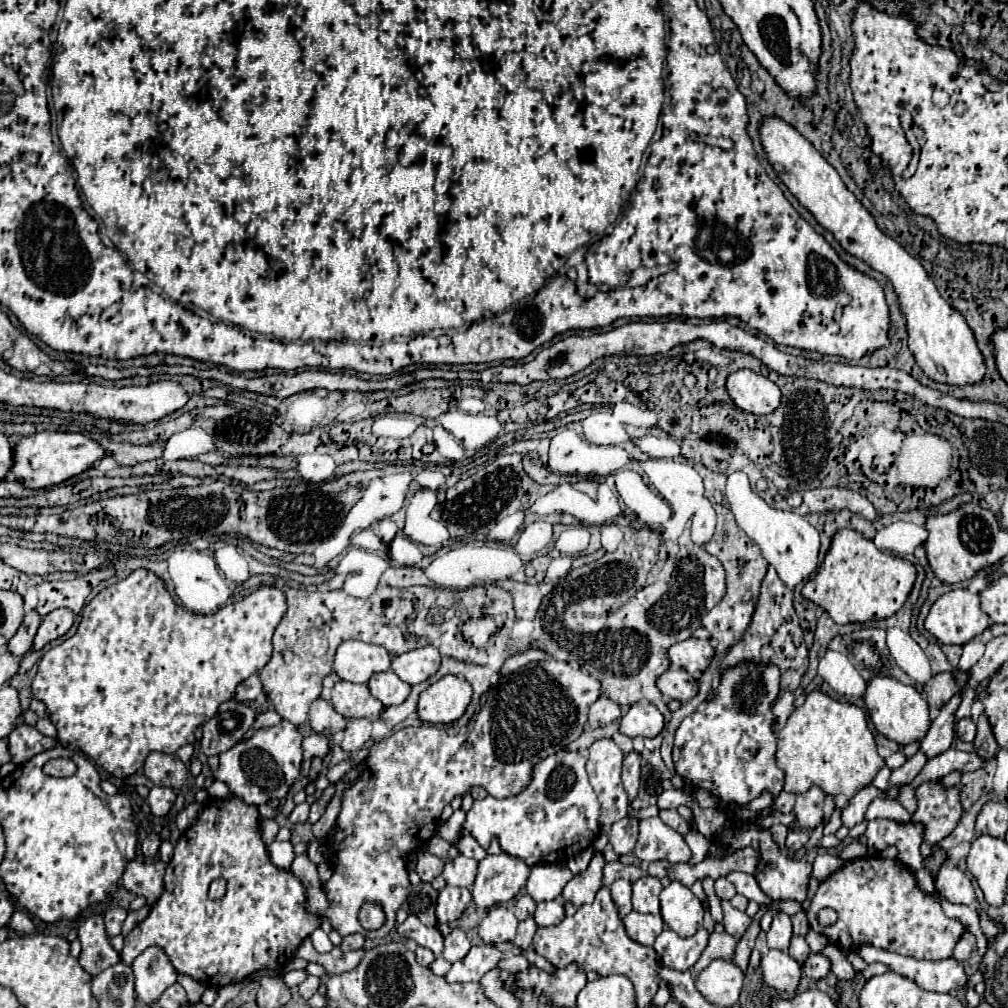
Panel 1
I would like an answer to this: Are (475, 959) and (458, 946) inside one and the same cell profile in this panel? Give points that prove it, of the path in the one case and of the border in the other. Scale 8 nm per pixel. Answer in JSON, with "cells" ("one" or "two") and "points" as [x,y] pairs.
{"cells":"two","points":[[450,964],[464,958],[464,956],[466,956],[466,954],[470,952],[473,945]]}

